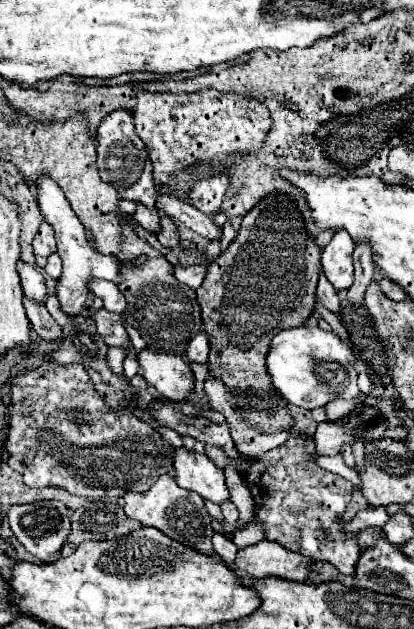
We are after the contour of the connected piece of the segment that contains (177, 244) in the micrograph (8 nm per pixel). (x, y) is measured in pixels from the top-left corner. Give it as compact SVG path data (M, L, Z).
M162 215L162 217L160 217L158 241L160 241L160 245L164 245L166 249L180 249L180 247L182 247L178 227L176 227L176 225L172 225L172 219L170 219L170 217L166 217L166 215Z

